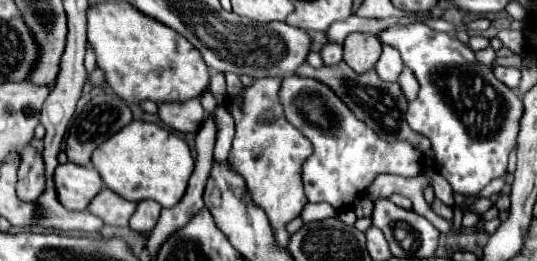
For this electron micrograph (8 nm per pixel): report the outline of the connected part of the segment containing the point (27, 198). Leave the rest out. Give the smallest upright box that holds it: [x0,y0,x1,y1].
[16,144,46,202]

